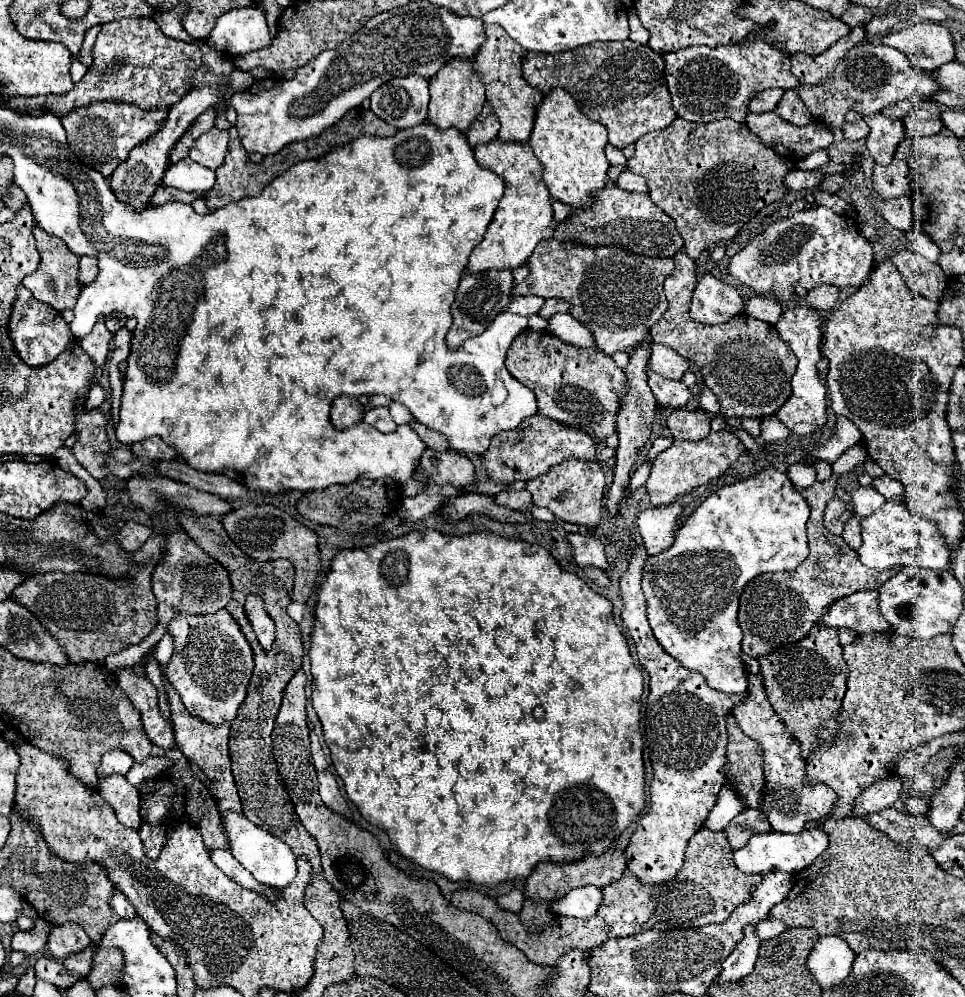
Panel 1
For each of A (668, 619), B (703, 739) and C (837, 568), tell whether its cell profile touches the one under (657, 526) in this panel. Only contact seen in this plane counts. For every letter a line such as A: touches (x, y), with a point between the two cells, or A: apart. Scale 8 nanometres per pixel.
A: touches (669, 546)
B: touches (645, 549)
C: apart

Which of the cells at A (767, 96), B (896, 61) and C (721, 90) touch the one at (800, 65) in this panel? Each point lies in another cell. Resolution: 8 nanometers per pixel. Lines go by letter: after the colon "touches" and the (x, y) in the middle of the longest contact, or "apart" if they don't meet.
A: apart
B: touches (835, 66)
C: touches (792, 71)

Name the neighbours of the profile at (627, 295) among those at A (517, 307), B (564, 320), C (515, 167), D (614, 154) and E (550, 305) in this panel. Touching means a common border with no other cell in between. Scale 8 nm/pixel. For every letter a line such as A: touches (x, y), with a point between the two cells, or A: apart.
A: touches (531, 295)
B: touches (585, 327)
C: touches (536, 247)
D: apart
E: touches (562, 300)

